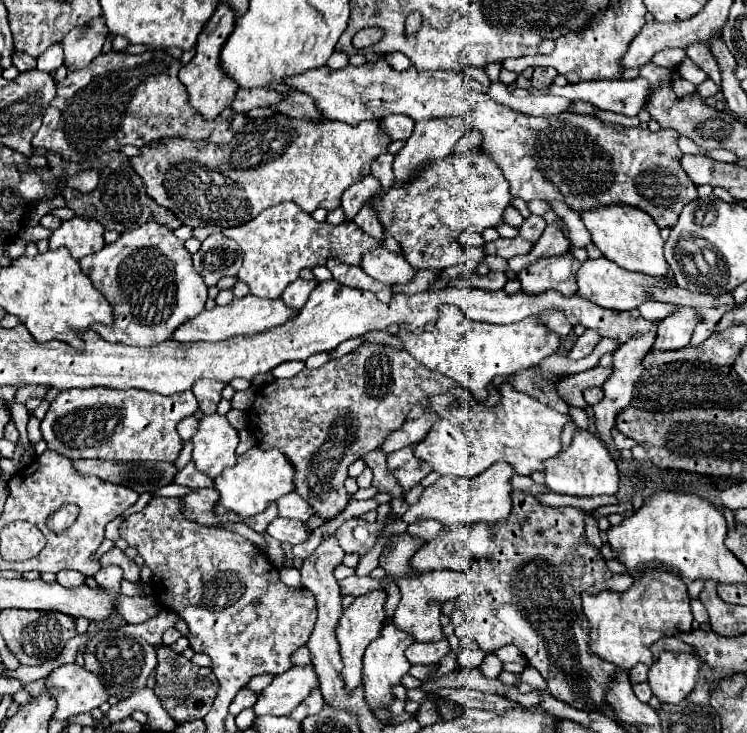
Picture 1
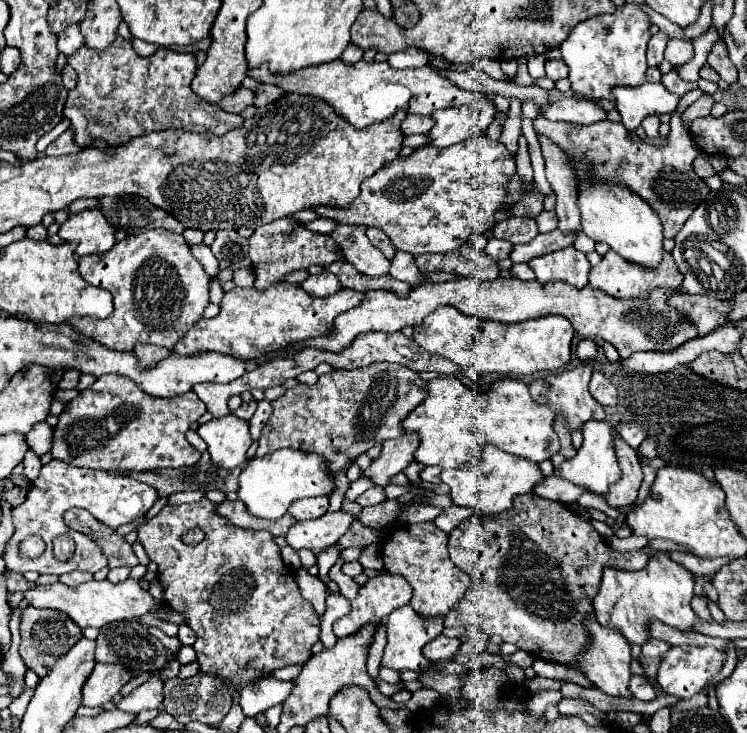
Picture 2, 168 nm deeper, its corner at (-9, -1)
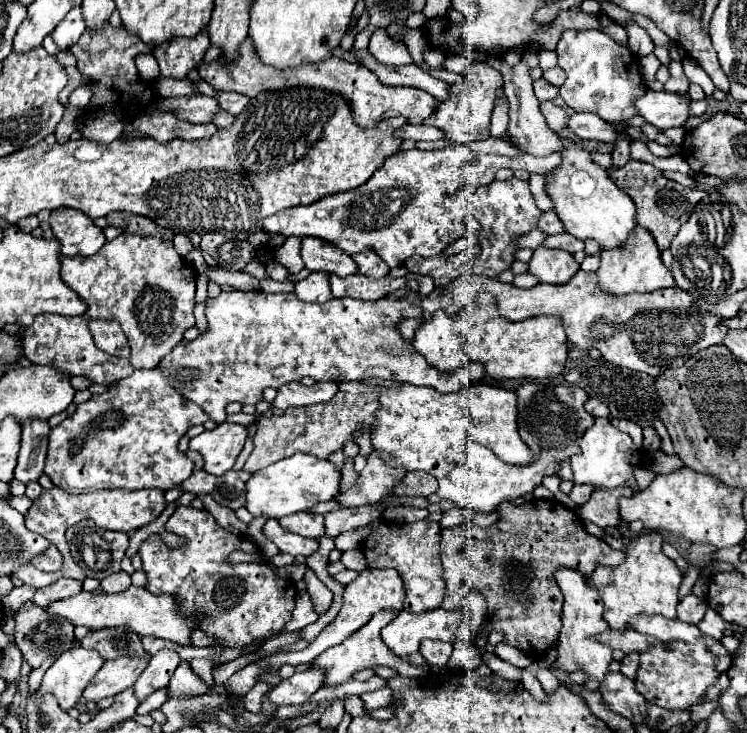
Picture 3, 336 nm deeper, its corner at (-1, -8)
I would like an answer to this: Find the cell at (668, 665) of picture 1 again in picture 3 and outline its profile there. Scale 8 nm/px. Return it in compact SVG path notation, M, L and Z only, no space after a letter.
M704 636L696 644L668 642L668 646L652 646L640 654L640 668L634 684L636 692L640 692L648 704L666 710L686 710L706 696L706 688L712 686L730 666L730 652L710 636Z

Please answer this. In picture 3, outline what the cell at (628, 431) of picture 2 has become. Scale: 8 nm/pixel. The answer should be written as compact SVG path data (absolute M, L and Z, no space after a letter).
M610 418L610 422L612 422L616 428L620 428L622 432L630 434L632 440L634 440L634 444L636 444L638 448L642 446L642 428L640 428L636 422L626 420L626 418Z

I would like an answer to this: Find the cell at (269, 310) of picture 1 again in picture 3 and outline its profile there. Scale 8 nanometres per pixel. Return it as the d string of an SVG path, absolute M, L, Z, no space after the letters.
M234 290L234 292L220 292L218 298L210 298L208 300L208 306L206 306L206 318L208 318L208 332L198 336L196 340L192 342L180 342L162 362L160 362L160 370L164 370L164 374L168 378L174 378L174 374L182 368L196 368L200 370L200 378L196 378L194 382L188 382L188 384L176 384L178 392L184 394L184 398L190 398L192 402L196 402L198 406L202 406L206 410L206 414L214 420L214 422L224 422L226 418L226 404L230 402L242 402L242 404L258 404L262 400L262 390L272 386L272 388L280 388L288 382L298 382L302 380L304 376L310 376L314 378L316 382L346 382L346 380L364 380L364 378L370 378L370 376L376 376L376 378L384 378L384 380L398 380L398 382L408 382L408 384L414 384L414 386L430 386L434 388L436 392L458 392L464 384L468 382L480 382L484 376L486 376L486 370L482 366L482 362L466 362L466 366L458 368L456 372L446 372L444 370L438 370L434 368L432 364L426 362L426 358L422 358L422 354L418 354L412 346L410 340L404 340L400 330L398 330L398 324L406 318L420 318L422 316L422 310L412 304L412 302L406 302L404 298L380 298L376 302L362 302L362 300L354 300L354 298L332 298L328 300L326 304L308 304L308 302L300 302L296 298L296 294L266 294L262 290L254 290L254 292L240 292L240 290Z

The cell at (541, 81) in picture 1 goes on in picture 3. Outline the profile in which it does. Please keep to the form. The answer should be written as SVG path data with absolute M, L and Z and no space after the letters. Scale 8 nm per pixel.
M554 66L554 68L550 68L550 70L544 72L544 78L546 78L550 84L554 84L554 86L562 86L564 80L566 80L566 74L564 74L564 70L562 70L560 66Z

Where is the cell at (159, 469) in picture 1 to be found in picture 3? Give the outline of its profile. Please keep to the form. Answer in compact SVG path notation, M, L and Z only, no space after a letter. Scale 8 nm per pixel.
M194 470L194 474L186 482L182 482L182 488L196 496L216 496L216 502L220 506L238 510L240 506L246 506L246 482L250 480L250 476L252 474L246 470L230 470L224 476L210 476L204 470Z

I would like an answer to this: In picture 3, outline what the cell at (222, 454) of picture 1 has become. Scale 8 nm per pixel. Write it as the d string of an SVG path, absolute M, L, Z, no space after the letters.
M222 422L214 430L204 430L200 436L190 440L190 448L200 452L204 458L204 470L214 476L228 472L244 448L248 430L242 424Z

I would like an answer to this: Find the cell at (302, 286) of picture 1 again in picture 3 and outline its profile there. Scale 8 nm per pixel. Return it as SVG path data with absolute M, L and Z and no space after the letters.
M312 272L296 284L294 292L302 302L328 302L332 298L328 278L326 272Z

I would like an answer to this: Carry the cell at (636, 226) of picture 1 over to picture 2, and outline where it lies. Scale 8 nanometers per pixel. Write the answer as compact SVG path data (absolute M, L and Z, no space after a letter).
M590 185L582 187L578 193L578 207L582 213L582 231L594 241L608 243L612 251L616 251L628 263L640 267L658 267L664 255L664 237L662 223L654 209L642 201L642 197L634 195L628 187L622 185Z

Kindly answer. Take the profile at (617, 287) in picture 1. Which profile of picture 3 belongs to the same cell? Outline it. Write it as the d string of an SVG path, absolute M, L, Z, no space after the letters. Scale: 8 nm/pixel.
M634 226L634 234L626 240L624 246L616 250L602 250L602 264L598 268L598 282L602 290L610 294L630 294L630 292L654 292L660 288L674 286L672 272L662 264L660 248L656 246L652 234L642 226Z

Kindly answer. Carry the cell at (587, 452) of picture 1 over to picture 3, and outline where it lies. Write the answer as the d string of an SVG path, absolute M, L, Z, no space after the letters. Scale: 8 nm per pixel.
M608 418L594 420L594 426L590 426L584 432L580 448L582 448L582 454L570 458L572 472L574 472L574 484L592 484L596 488L628 486L632 492L638 492L634 470L646 464L648 454L642 448L636 448L632 438L626 432L620 432L616 426L612 426Z

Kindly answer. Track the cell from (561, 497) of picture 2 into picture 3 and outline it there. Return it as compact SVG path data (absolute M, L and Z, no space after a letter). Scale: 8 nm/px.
M582 484L582 486L574 486L572 488L572 492L570 492L570 500L574 502L574 504L584 504L588 498L590 498L590 494L594 492L594 486L590 486L590 484Z

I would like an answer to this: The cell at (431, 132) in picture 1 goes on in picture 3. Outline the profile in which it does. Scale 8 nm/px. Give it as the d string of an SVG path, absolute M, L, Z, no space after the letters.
M476 62L466 68L464 82L450 84L450 98L440 102L436 110L424 120L428 126L440 128L448 140L456 144L468 144L474 140L490 138L490 120L496 99L496 88L502 86L502 74L494 70L488 62Z

